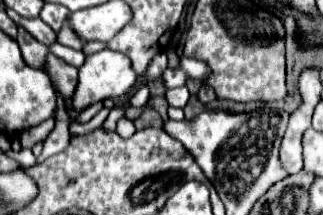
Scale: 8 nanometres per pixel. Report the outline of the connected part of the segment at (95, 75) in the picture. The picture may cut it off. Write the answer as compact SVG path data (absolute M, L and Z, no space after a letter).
M102 50L102 52L96 52L92 56L86 56L86 62L78 70L76 92L70 98L70 104L72 104L74 114L80 114L84 108L88 108L94 102L102 102L106 98L118 98L118 96L128 94L132 90L132 86L136 84L136 80L138 80L138 76L130 68L128 56L124 56L122 52Z

